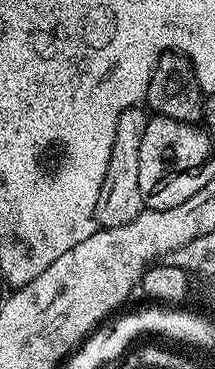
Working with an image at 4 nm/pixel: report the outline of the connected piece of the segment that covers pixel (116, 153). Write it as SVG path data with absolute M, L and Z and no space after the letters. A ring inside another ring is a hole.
M134 107L119 115L115 129L115 143L111 151L111 163L107 163L107 175L103 175L103 187L99 191L99 203L95 203L97 224L102 229L130 225L143 208L139 191L139 147L143 143L143 131L147 131L150 114L144 108Z

